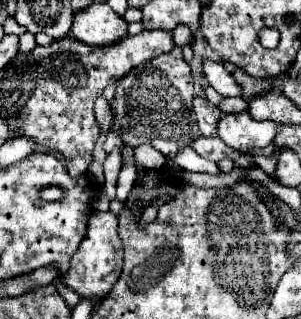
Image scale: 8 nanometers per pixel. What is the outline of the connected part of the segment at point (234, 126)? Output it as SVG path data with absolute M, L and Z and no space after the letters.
M246 111L224 115L218 123L216 135L232 149L252 153L254 149L268 147L272 135L276 135L276 123L272 121L254 121Z

